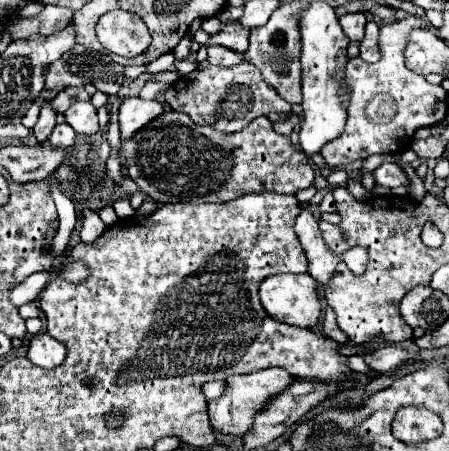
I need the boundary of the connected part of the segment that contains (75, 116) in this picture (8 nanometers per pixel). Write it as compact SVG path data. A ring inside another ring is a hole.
M75 101L65 111L65 123L69 123L81 135L95 135L99 131L97 109L91 105L91 101Z

